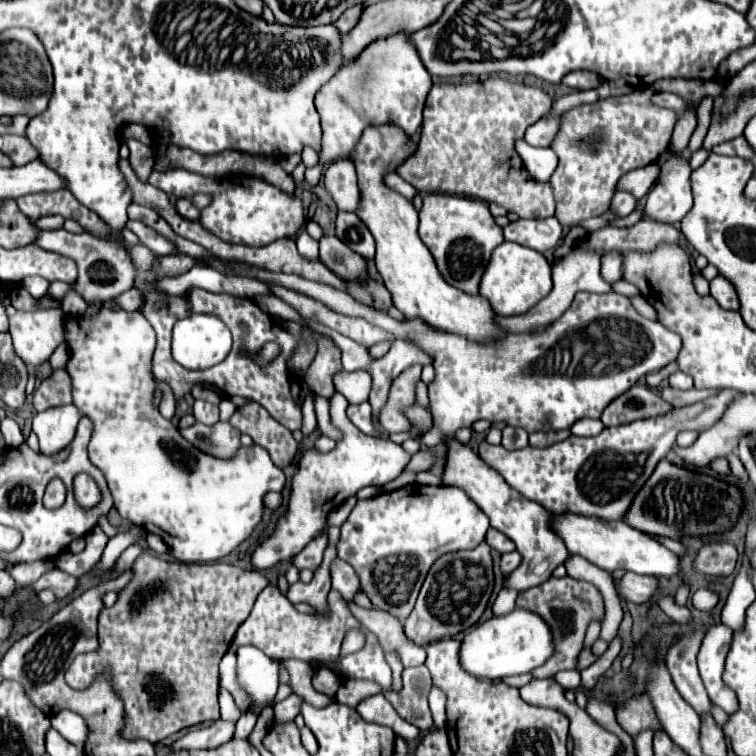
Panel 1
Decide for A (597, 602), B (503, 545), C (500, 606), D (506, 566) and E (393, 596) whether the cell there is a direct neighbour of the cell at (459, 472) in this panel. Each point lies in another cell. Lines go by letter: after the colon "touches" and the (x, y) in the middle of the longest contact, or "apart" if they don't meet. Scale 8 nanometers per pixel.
A: touches (535, 586)
B: touches (505, 536)
C: touches (510, 589)
D: touches (519, 563)
E: touches (471, 500)

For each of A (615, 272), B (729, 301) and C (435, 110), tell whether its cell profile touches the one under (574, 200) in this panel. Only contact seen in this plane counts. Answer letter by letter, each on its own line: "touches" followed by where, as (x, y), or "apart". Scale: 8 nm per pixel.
A: apart
B: apart
C: touches (553, 197)

